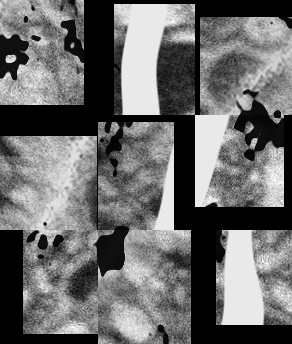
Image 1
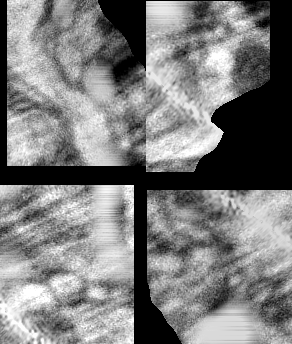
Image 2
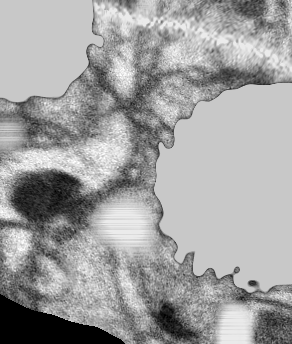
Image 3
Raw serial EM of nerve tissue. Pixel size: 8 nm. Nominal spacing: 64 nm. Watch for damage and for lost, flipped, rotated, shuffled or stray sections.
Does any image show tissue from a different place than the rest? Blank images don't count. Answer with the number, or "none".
none

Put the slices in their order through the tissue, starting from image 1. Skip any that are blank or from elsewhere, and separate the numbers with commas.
1, 3, 2

